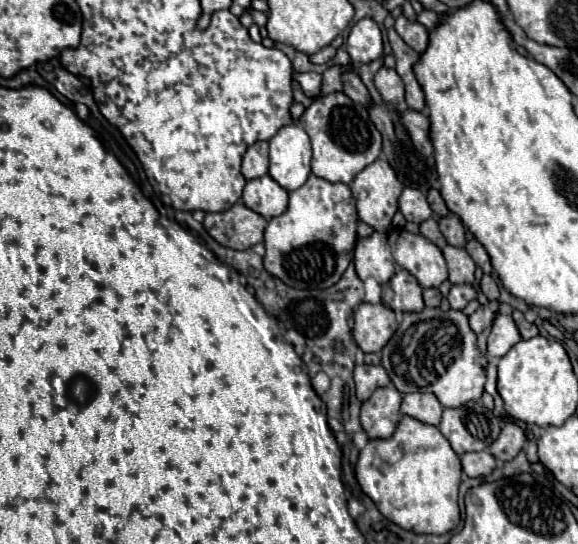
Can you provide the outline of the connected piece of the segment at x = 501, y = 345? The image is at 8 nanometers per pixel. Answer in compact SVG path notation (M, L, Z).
M499 314L493 320L493 326L491 326L491 332L489 332L489 338L487 338L487 356L501 358L519 340L521 340L521 336L519 336L519 330L517 330L513 318Z

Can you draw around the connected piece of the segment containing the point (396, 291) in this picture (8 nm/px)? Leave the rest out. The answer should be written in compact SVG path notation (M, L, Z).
M397 270L395 276L383 284L383 304L399 310L399 312L421 312L423 310L423 296L421 286L413 274L407 270Z

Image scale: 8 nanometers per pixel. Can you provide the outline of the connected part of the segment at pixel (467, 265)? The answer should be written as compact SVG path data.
M447 244L443 248L443 256L449 266L449 282L451 284L473 284L475 280L475 262L467 254L465 248L457 248Z

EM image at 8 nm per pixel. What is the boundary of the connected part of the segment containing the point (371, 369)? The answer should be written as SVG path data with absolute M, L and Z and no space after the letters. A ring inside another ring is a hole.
M357 364L355 372L353 372L353 378L355 378L355 386L357 386L357 398L361 402L365 402L375 388L381 388L381 386L389 384L389 376L381 366Z

